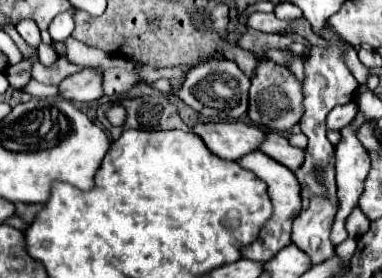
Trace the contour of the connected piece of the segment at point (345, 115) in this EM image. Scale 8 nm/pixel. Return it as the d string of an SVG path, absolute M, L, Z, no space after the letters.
M350 101L350 103L346 103L346 105L334 107L334 109L328 113L328 117L326 117L326 127L328 127L328 131L340 131L342 127L346 127L346 125L354 119L356 109L358 109L358 105L356 105L354 101Z

